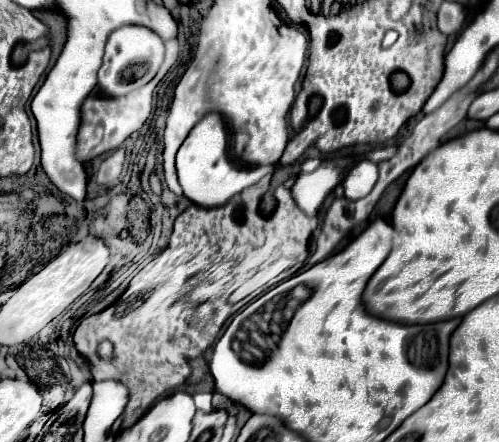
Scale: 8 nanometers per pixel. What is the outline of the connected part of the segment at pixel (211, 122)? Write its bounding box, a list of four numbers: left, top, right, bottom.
[177,112,273,208]

